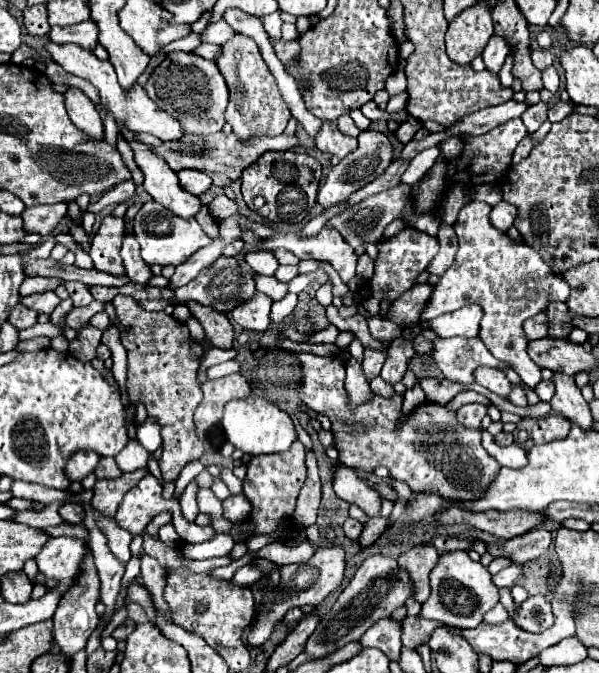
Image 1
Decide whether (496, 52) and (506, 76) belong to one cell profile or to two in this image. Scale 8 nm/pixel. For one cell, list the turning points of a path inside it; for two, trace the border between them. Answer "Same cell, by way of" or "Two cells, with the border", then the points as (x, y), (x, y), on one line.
Two cells, with the border (499, 73), (502, 64), (505, 62), (505, 59), (510, 50)

